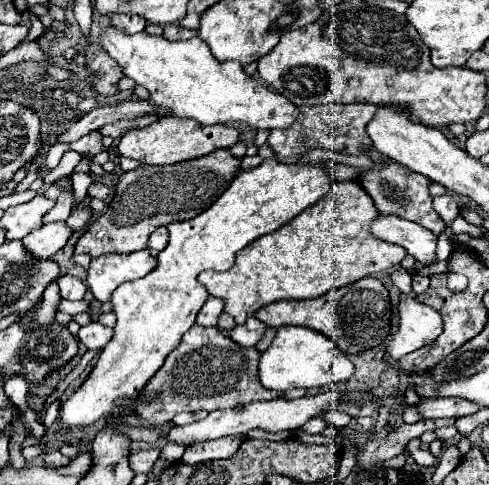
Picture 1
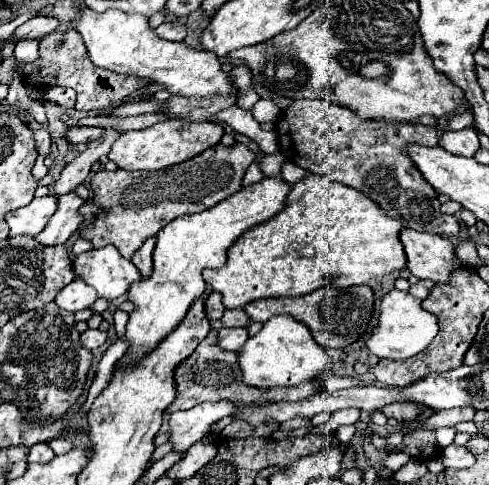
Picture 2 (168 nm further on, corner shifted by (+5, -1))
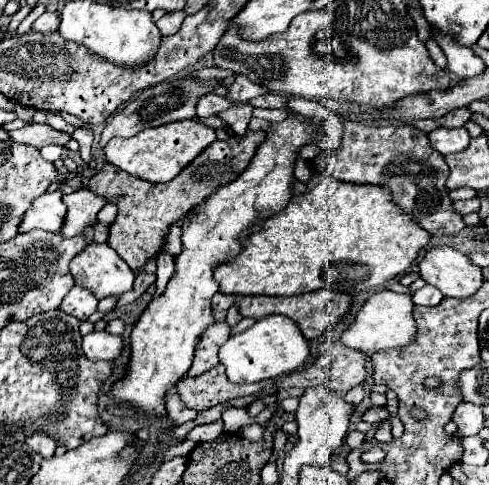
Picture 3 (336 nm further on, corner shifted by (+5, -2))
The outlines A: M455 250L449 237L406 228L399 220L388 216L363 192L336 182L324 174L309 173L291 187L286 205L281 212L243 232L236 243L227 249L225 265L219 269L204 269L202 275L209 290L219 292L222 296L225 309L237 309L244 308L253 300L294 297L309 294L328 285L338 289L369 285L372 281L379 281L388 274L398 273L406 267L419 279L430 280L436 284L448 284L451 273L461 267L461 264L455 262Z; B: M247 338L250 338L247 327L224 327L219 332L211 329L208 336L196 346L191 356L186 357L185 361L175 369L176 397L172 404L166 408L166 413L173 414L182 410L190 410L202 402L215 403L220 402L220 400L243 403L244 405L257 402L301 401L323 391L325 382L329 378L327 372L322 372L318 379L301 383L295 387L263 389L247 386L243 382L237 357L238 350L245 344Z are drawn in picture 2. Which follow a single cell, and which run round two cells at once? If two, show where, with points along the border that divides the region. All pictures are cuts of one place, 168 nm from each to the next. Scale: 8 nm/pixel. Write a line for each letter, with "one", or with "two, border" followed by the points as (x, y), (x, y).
A: two, border (405, 228), (400, 232), (399, 238), (403, 246), (406, 266)
B: two, border (217, 332), (215, 334), (216, 343), (223, 349), (236, 352)

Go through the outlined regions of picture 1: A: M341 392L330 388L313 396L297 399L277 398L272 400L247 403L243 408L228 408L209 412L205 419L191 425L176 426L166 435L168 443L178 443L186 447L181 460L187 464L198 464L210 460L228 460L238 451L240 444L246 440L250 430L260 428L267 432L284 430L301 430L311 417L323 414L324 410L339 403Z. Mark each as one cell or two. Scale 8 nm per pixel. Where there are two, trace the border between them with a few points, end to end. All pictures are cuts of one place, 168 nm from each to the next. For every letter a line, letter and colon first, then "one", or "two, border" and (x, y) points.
A: two, border (246, 434), (228, 434), (212, 440), (202, 440), (186, 447)

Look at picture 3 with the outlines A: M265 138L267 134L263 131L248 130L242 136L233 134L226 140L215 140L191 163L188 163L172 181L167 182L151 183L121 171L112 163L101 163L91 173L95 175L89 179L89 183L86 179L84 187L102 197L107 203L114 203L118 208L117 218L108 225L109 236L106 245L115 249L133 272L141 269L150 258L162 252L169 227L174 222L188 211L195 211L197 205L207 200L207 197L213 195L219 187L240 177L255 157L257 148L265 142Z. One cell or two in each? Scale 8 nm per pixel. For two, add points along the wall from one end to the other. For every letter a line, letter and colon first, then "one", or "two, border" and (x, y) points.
A: one

